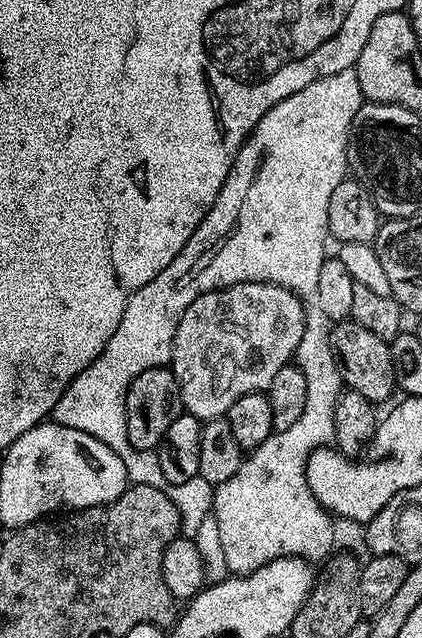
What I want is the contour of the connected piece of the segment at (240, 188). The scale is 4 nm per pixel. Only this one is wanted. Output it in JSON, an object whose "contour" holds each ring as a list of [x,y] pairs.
{"contour":[[[350,68],[329,77],[317,77],[314,83],[302,87],[302,91],[270,107],[270,111],[262,115],[254,131],[242,143],[218,195],[204,212],[204,218],[188,242],[153,281],[132,295],[122,311],[122,319],[118,319],[118,325],[114,327],[114,333],[104,344],[104,350],[69,383],[53,407],[51,420],[78,431],[86,431],[86,435],[94,435],[94,439],[110,446],[124,461],[129,482],[159,486],[165,484],[156,457],[151,452],[136,453],[128,442],[130,422],[124,407],[124,396],[128,394],[132,380],[142,375],[142,371],[158,369],[171,362],[174,331],[186,307],[190,307],[198,295],[208,293],[211,289],[225,289],[243,281],[269,281],[289,289],[301,299],[315,298],[318,271],[326,259],[324,240],[330,237],[326,219],[330,191],[334,191],[334,187],[338,187],[338,183],[342,183],[349,172],[350,123],[365,101],[358,87],[355,68]]]}

